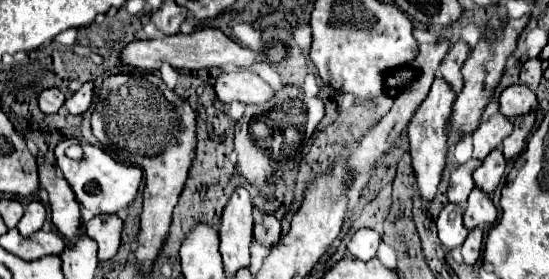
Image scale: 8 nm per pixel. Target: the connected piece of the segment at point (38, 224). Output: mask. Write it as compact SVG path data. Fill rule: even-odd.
M32 200L28 206L26 206L26 212L22 216L22 220L18 222L18 230L24 234L24 236L30 236L34 234L36 230L42 228L46 220L46 208L42 202L38 200Z

